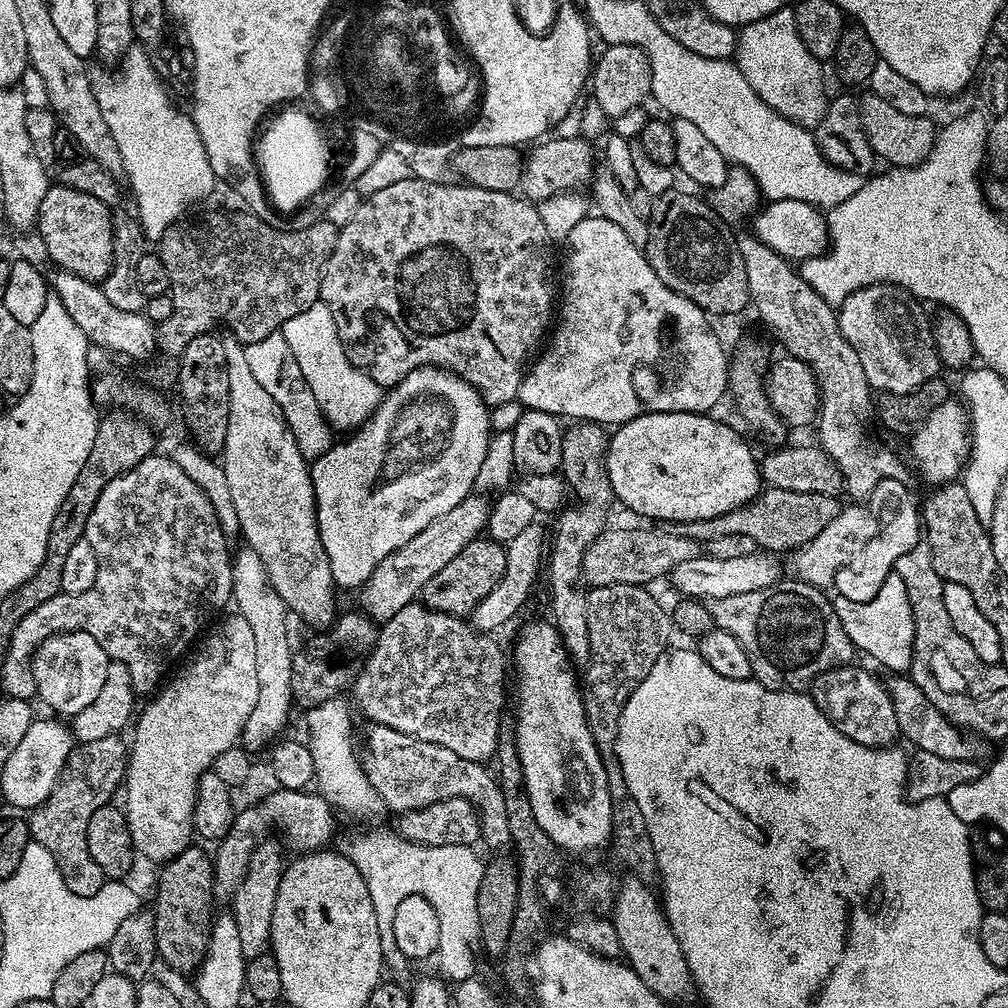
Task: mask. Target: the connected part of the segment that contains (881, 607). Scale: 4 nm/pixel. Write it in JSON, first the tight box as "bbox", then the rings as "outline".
{"bbox":[835,576,914,674],"outline":[[[894,576],[866,602],[854,602],[843,598],[835,601],[836,613],[842,622],[842,630],[850,638],[857,653],[865,652],[872,660],[884,660],[892,674],[904,674],[912,667],[914,654],[914,614],[910,610],[910,598],[902,588],[902,578]]]}

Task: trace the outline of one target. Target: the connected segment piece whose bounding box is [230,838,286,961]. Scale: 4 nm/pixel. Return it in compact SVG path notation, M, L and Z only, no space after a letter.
M272 838L257 844L252 851L246 874L230 901L230 914L238 922L238 938L242 941L245 961L265 955L272 946L270 922L274 922L274 901L278 898L278 886L282 882L282 874L286 867L285 849L277 844Z

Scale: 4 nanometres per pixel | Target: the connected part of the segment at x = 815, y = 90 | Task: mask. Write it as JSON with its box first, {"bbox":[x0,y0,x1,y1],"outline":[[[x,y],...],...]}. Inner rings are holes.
{"bbox":[734,7,827,129],"outline":[[[793,7],[780,8],[773,15],[743,25],[737,35],[734,62],[742,70],[754,92],[773,111],[802,125],[815,129],[827,112],[827,95],[822,84],[822,62],[807,50],[798,35]],[[760,40],[760,44],[756,44]]]}

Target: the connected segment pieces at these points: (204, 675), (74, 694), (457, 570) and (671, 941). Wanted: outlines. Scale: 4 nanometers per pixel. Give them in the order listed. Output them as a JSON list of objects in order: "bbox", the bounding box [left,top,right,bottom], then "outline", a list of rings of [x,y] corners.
[{"bbox":[122,615,258,862],"outline":[[[231,615],[203,637],[204,645],[202,640],[195,649],[196,657],[183,665],[185,668],[180,676],[173,675],[149,699],[153,700],[145,706],[144,713],[142,708],[134,720],[136,733],[130,739],[128,770],[122,785],[122,807],[130,826],[132,847],[137,853],[157,862],[173,860],[193,843],[192,819],[200,779],[220,754],[237,747],[246,722],[258,703],[258,645],[254,642],[254,630],[250,630],[250,622],[246,622],[246,618]]]},{"bbox":[32,632,109,717],"outline":[[[63,632],[46,638],[46,642],[42,642],[42,646],[36,651],[32,663],[37,697],[41,701],[44,699],[56,711],[53,713],[61,717],[77,716],[79,712],[86,710],[86,706],[90,706],[90,702],[94,702],[94,698],[98,698],[98,694],[102,694],[102,686],[106,686],[109,663],[106,650],[102,650],[102,646],[98,646],[98,642],[94,642],[94,638],[90,638],[90,634],[85,632]]]},{"bbox":[422,538,507,614],"outline":[[[477,538],[472,540],[458,555],[451,559],[430,582],[426,582],[422,593],[422,600],[427,607],[437,609],[441,612],[453,614],[470,614],[476,609],[476,604],[482,602],[498,586],[502,574],[506,570],[507,547],[501,541],[491,538]]]},{"bbox":[610,878,697,1006],"outline":[[[628,878],[616,896],[616,909],[610,913],[614,930],[618,930],[618,942],[623,959],[658,994],[658,998],[667,1000],[676,1006],[683,1000],[697,995],[696,983],[692,981],[690,966],[686,962],[684,948],[678,946],[675,930],[664,915],[661,901],[651,892],[649,885],[639,878]]]}]

